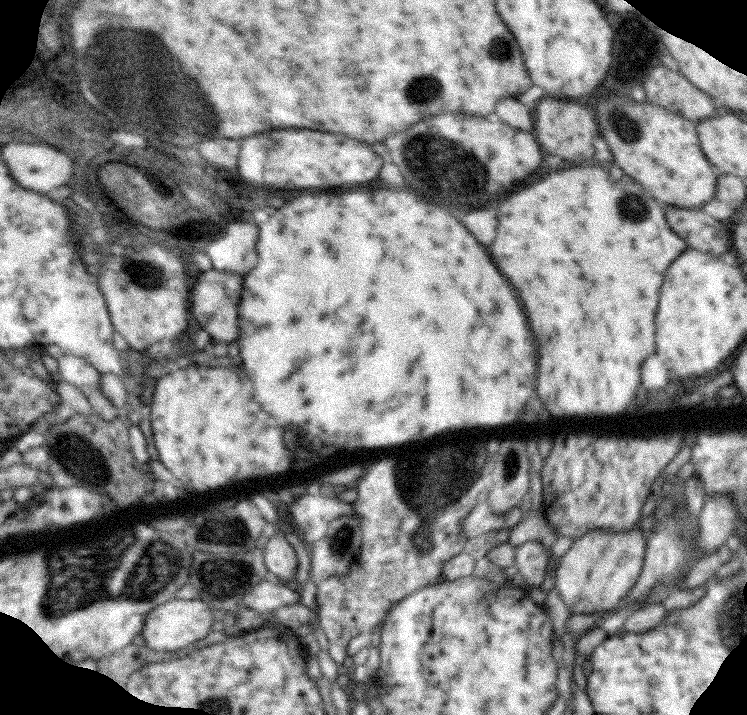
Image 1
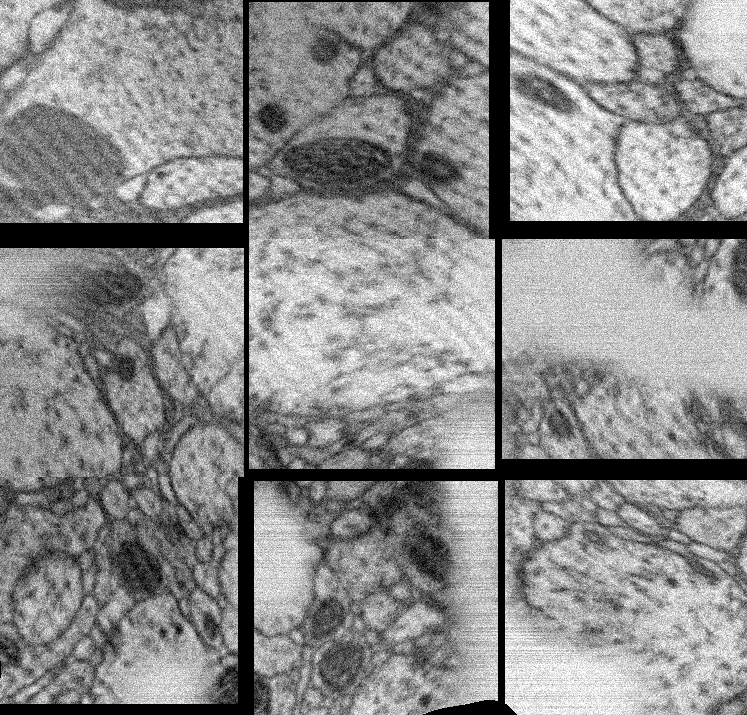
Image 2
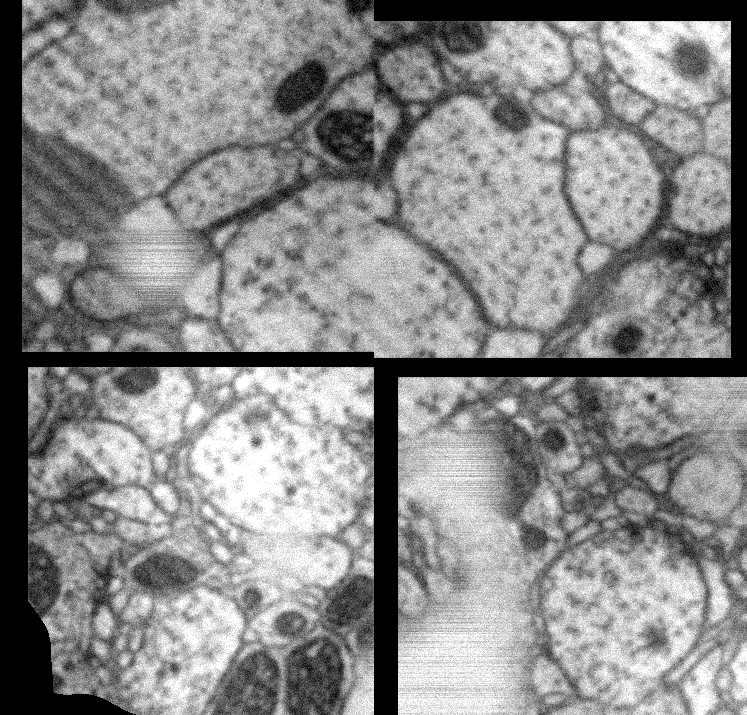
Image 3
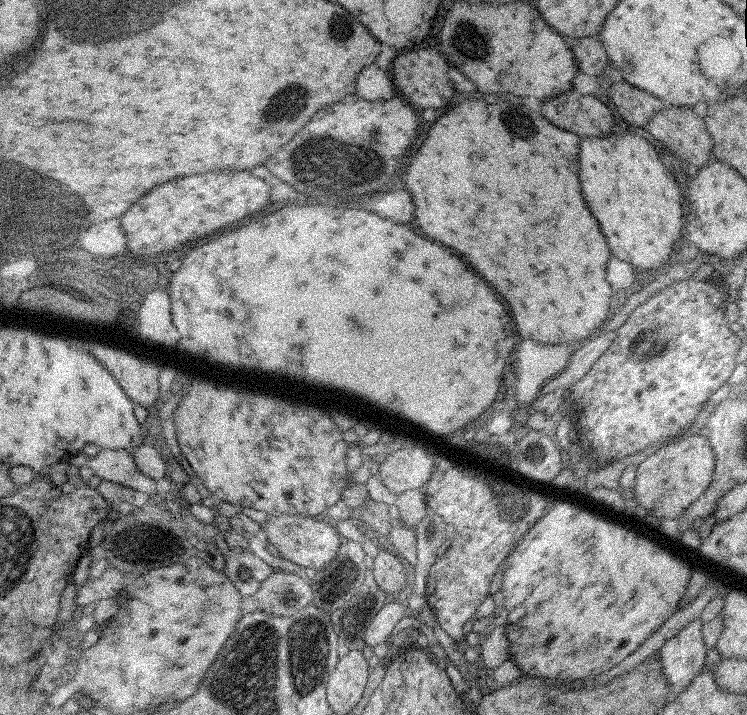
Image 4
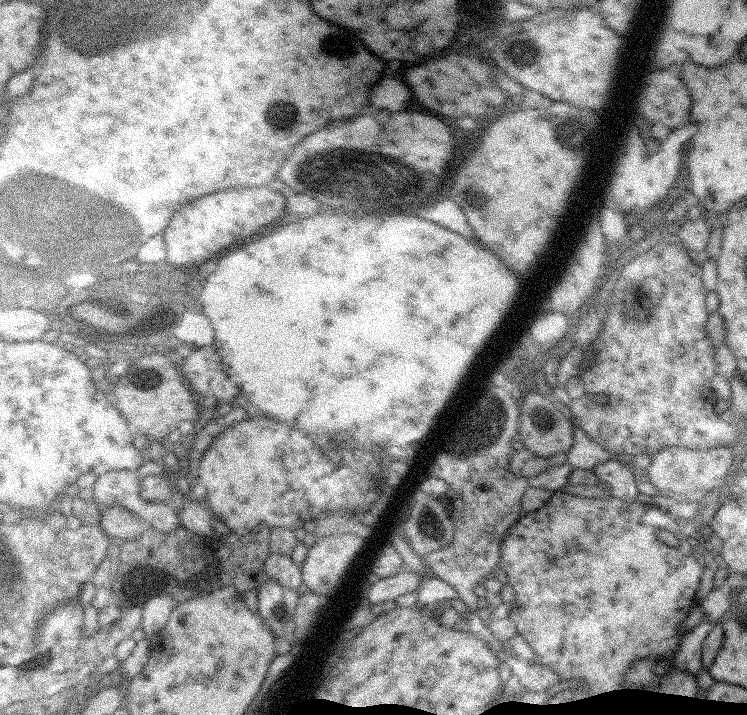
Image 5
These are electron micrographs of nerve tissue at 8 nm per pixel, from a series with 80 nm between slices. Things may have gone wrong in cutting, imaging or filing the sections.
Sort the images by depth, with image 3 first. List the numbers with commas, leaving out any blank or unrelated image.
3, 4, 1, 5, 2

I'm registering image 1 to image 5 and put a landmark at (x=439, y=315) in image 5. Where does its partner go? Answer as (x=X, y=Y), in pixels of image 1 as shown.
(x=438, y=316)

